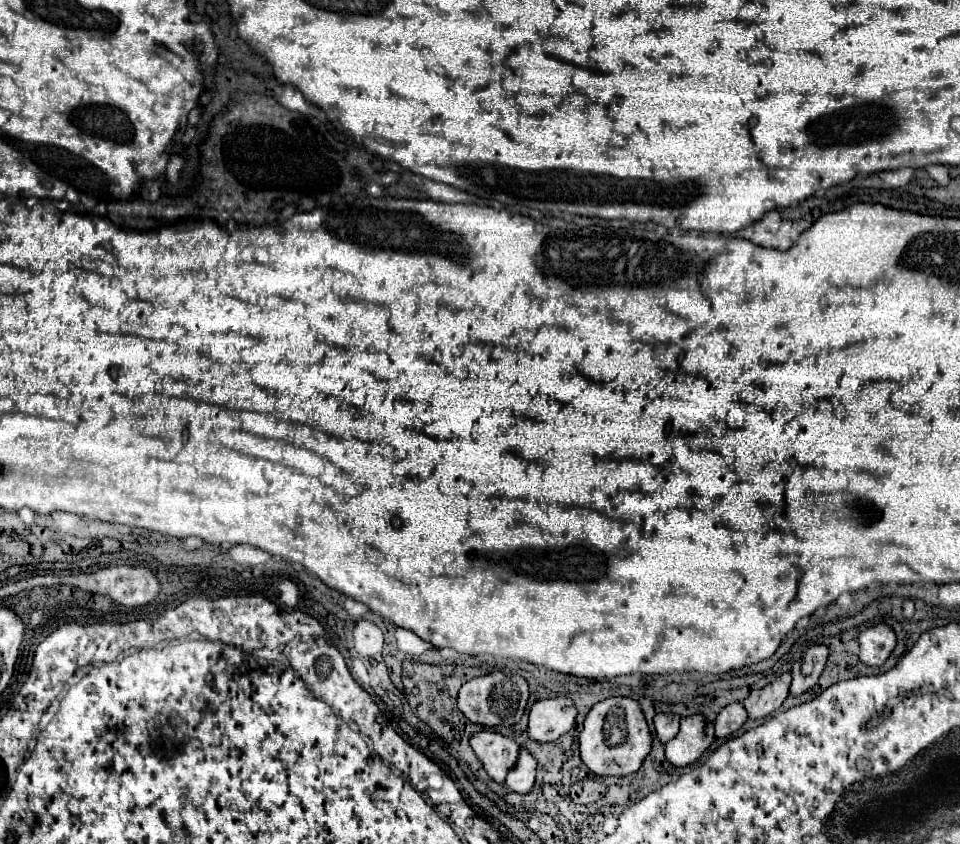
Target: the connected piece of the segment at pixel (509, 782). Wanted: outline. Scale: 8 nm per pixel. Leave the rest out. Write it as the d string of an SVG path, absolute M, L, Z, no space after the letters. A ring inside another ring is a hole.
M520 750L516 766L506 776L506 786L516 794L528 794L534 788L536 760L528 750Z

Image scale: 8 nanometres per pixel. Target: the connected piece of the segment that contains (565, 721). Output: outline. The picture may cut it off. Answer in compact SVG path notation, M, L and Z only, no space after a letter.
M568 698L538 700L530 708L528 736L536 742L554 742L574 726L576 708Z

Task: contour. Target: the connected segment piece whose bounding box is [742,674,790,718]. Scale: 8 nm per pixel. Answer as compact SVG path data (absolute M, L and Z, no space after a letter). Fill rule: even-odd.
M782 674L776 682L768 684L766 688L762 688L758 692L752 692L742 702L748 716L750 718L764 718L766 714L780 708L784 698L788 696L788 688L790 688L790 674Z

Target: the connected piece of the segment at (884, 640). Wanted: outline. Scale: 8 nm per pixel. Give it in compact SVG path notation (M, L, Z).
M886 624L864 628L858 640L860 640L858 658L866 666L882 666L896 646L896 634Z

